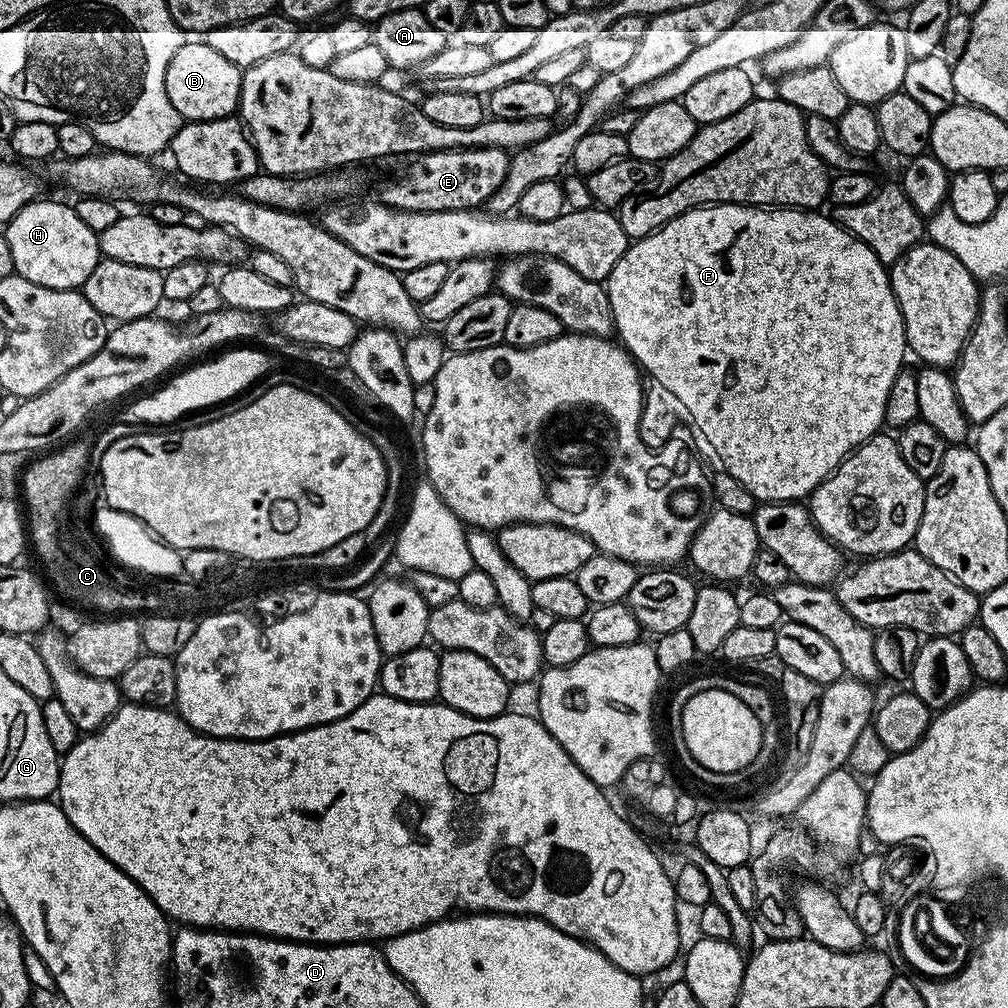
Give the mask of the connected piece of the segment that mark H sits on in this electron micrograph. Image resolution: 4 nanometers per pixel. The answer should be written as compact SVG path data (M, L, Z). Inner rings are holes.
M37 198L18 210L3 229L2 235L10 242L14 257L15 275L47 288L79 289L102 258L98 234L78 218L75 207L44 199Z

